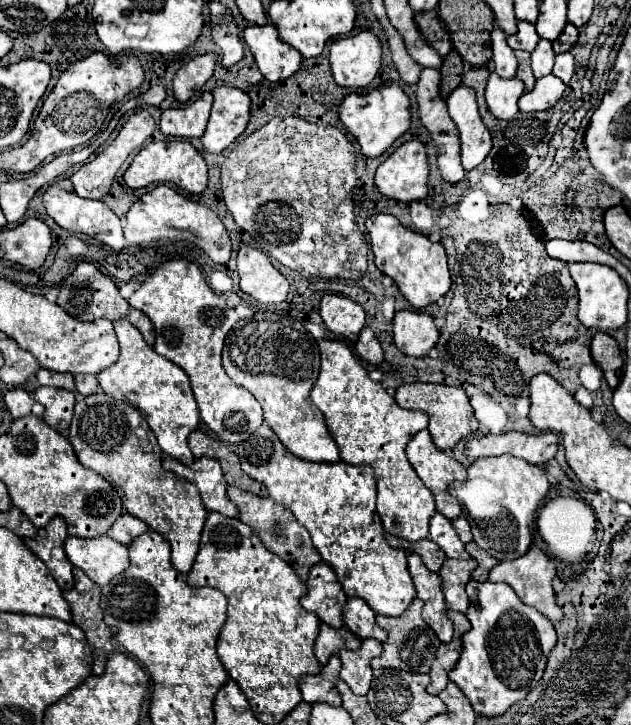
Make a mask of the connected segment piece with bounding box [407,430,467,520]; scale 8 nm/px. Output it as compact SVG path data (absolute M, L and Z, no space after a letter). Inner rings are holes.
M421 430L417 436L413 436L413 440L407 444L407 458L411 462L411 466L415 468L417 476L423 480L423 484L433 492L435 496L435 504L437 504L437 512L441 512L445 518L455 520L463 514L461 504L449 494L449 484L455 480L467 480L467 468L463 464L459 464L451 454L437 450L429 432Z

